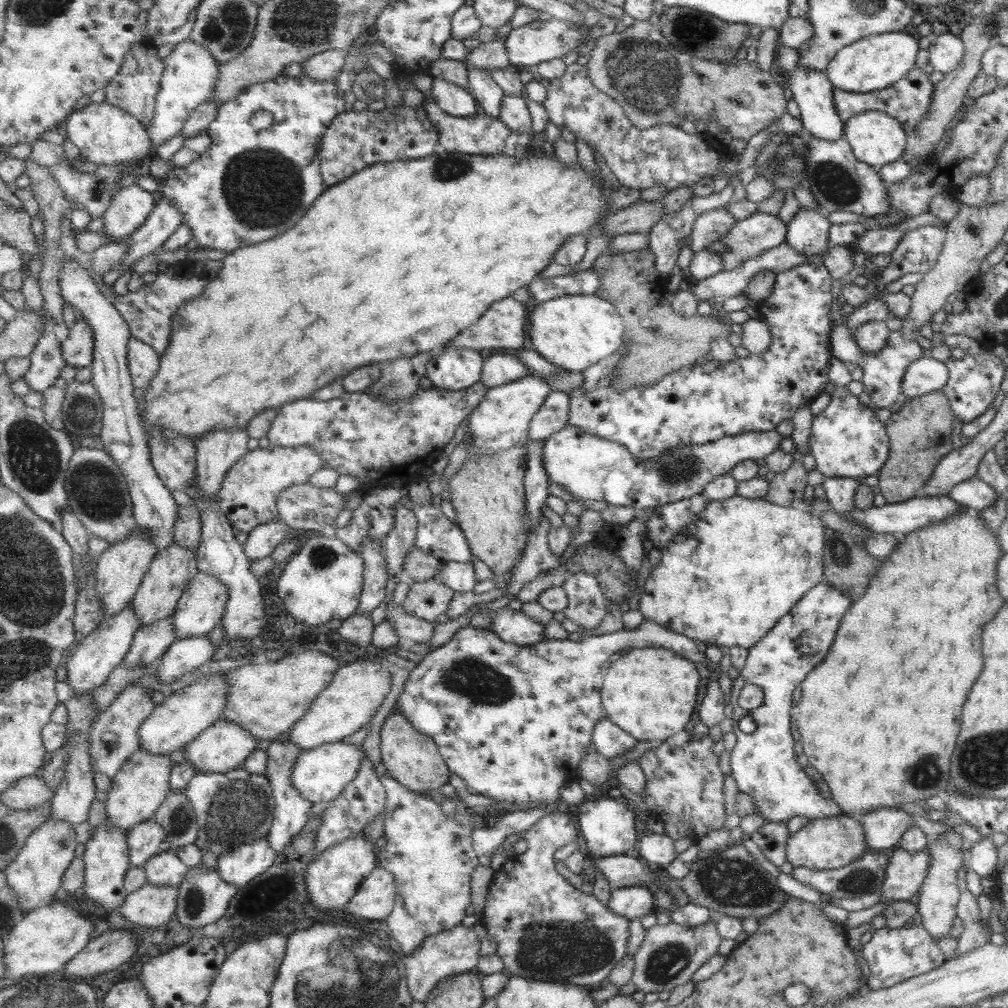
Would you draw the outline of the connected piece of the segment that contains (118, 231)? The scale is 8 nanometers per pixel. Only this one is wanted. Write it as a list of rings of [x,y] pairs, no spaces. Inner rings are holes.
[[[137,184],[118,190],[112,208],[105,214],[104,233],[110,240],[128,239],[149,221],[159,196]]]

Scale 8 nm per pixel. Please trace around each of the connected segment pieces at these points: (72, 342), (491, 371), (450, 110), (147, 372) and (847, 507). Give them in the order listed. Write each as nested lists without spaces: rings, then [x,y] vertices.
[[[78,317],[70,333],[62,340],[64,354],[70,366],[92,367],[95,361],[95,332],[84,317]]]
[[[489,355],[485,362],[485,372],[482,382],[489,388],[496,388],[510,382],[516,382],[525,376],[530,376],[531,370],[524,359],[516,355]]]
[[[436,76],[433,82],[433,97],[448,114],[469,117],[481,113],[478,99],[467,88]]]
[[[132,337],[129,344],[129,363],[133,371],[136,388],[148,391],[153,380],[158,376],[163,356],[150,343]]]
[[[826,477],[822,486],[824,487],[826,499],[831,504],[834,512],[848,522],[853,520],[853,508],[855,506],[854,495],[859,481],[848,477]]]

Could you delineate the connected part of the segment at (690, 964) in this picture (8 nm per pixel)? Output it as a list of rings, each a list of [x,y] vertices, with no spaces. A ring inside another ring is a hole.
[[[716,918],[704,926],[684,926],[673,922],[665,926],[657,924],[648,930],[646,943],[635,955],[633,982],[638,990],[645,993],[672,992],[674,988],[690,982],[693,974],[719,952],[722,940],[716,928]]]

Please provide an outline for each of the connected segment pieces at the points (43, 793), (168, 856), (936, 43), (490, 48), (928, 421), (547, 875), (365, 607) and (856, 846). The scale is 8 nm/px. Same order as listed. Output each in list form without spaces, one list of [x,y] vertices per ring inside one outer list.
[[[39,775],[21,778],[12,789],[5,790],[1,794],[4,804],[12,809],[28,810],[36,809],[54,801],[56,792],[49,783]]]
[[[176,850],[157,854],[145,866],[151,884],[180,888],[189,876],[191,866],[184,862]]]
[[[952,33],[939,34],[932,37],[930,47],[930,66],[933,70],[944,74],[958,69],[958,64],[964,58],[964,43],[960,37]]]
[[[498,35],[493,41],[481,43],[479,47],[476,47],[468,61],[471,61],[470,64],[467,63],[469,68],[490,72],[500,68],[510,68],[513,64],[508,56],[507,43],[502,42]]]
[[[942,390],[909,399],[898,412],[891,414],[884,425],[890,440],[889,460],[877,473],[879,484],[876,489],[887,503],[901,503],[912,497],[924,496],[924,483],[938,462],[952,450],[953,417]]]
[[[556,809],[524,833],[528,850],[522,854],[515,853],[497,872],[484,908],[483,924],[498,941],[496,956],[504,960],[506,972],[512,976],[544,982],[565,982],[594,989],[604,985],[614,968],[629,954],[631,921],[616,914],[595,895],[586,894],[572,886],[556,870],[556,852],[578,842],[580,831],[579,823],[574,822],[574,818],[570,820],[570,814]]]
[[[370,540],[363,548],[365,558],[365,589],[361,596],[361,608],[359,611],[372,613],[384,600],[387,599],[386,588],[388,588],[389,562],[386,555],[383,555],[383,544]]]
[[[840,813],[830,818],[811,820],[792,833],[786,843],[786,860],[793,866],[830,870],[849,865],[870,850],[861,823],[855,817]]]

